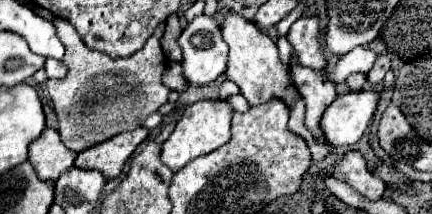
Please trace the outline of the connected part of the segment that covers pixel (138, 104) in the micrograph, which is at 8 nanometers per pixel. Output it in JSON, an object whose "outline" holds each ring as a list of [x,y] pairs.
{"outline":[[[55,18],[53,26],[57,28],[57,36],[65,46],[63,64],[69,68],[69,72],[61,80],[49,78],[47,90],[59,120],[61,142],[67,148],[81,152],[111,136],[135,130],[149,114],[157,112],[157,108],[167,102],[171,90],[161,82],[165,56],[159,44],[165,24],[159,24],[147,44],[127,58],[109,58],[103,52],[89,50],[79,38],[77,30],[65,20]]]}

